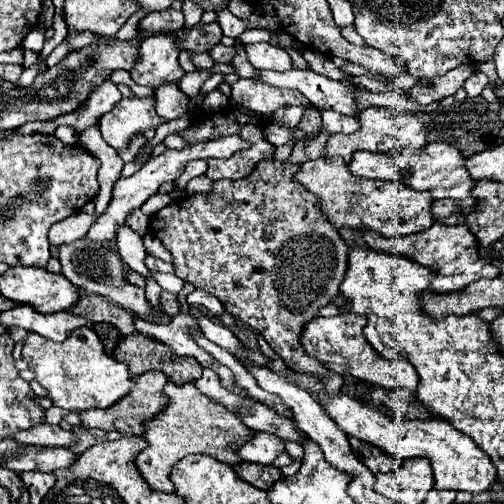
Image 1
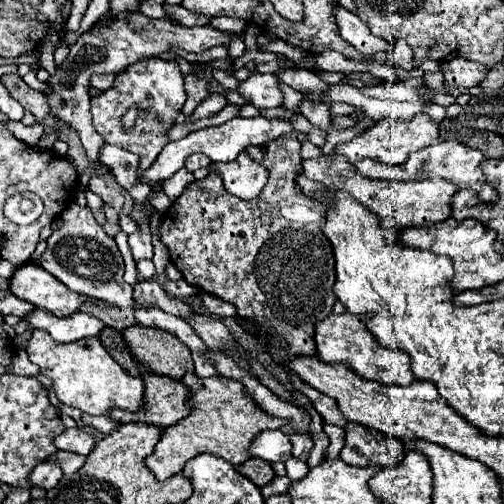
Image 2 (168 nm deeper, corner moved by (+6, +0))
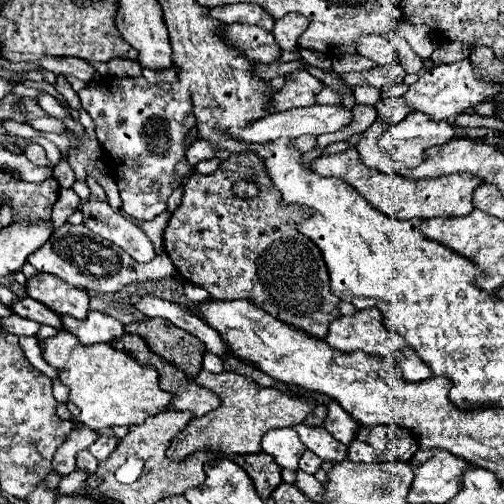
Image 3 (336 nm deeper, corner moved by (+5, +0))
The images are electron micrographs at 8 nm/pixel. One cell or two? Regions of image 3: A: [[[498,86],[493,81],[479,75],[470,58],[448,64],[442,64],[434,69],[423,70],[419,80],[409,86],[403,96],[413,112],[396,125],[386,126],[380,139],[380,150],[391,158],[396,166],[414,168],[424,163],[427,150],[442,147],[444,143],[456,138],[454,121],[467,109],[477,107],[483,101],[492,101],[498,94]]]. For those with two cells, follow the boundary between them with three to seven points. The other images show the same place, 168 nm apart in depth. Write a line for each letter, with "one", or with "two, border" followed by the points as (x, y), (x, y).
A: two, border (413, 112), (420, 110), (436, 120), (446, 120), (452, 123)

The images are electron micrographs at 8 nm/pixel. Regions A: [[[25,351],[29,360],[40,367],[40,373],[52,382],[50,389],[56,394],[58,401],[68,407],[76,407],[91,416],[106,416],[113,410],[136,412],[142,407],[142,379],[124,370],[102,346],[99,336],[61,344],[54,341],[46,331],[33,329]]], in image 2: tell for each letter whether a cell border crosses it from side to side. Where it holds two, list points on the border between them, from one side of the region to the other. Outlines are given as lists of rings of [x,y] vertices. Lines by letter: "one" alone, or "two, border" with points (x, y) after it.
A: one

